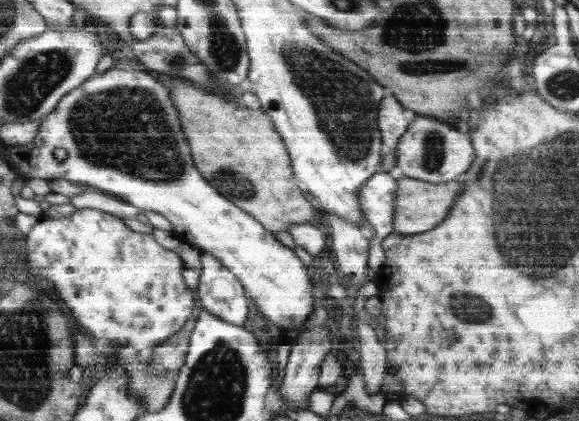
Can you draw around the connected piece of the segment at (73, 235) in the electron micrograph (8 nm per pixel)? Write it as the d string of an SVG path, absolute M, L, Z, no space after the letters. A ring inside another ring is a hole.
M93 208L75 209L72 214L38 221L24 236L27 274L46 278L54 284L66 308L78 326L91 338L104 338L114 349L131 346L136 351L155 348L176 335L200 310L198 290L189 288L184 273L189 269L179 249L162 246L154 234L132 230L128 223L113 214Z

